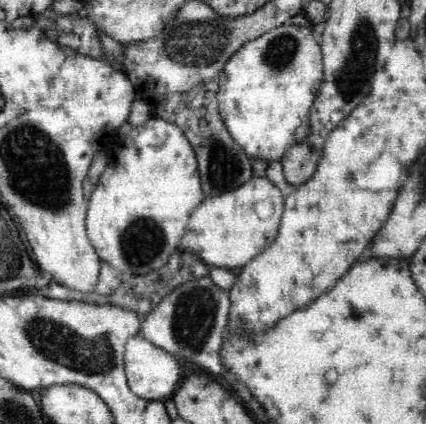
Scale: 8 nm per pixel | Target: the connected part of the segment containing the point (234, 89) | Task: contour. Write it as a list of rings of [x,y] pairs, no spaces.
[[[285,23],[257,39],[244,43],[226,62],[217,75],[220,116],[233,139],[249,157],[280,161],[285,150],[296,142],[295,132],[307,122],[324,78],[324,63],[319,39],[312,26],[299,27]]]

